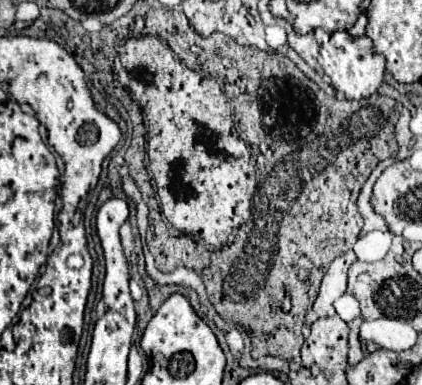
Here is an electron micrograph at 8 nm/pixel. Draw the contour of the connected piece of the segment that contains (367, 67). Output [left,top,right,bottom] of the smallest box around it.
[319,31,383,99]

